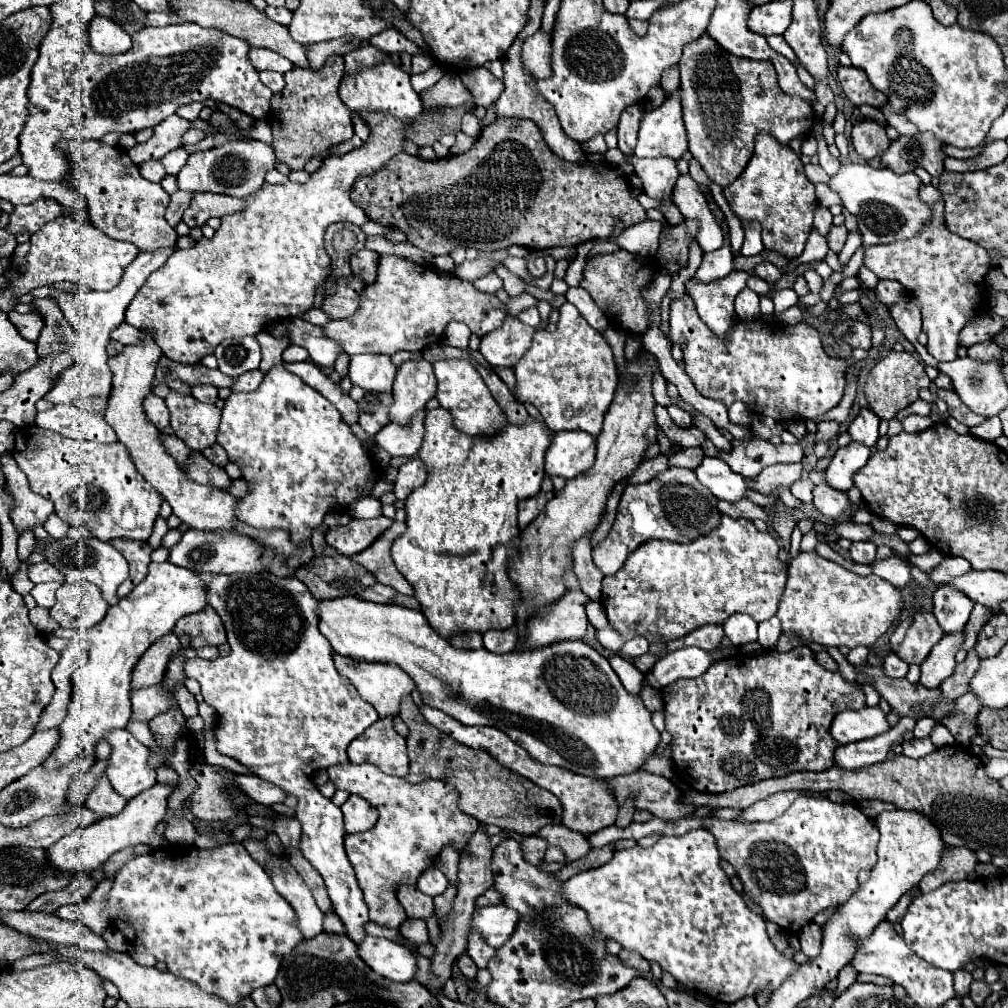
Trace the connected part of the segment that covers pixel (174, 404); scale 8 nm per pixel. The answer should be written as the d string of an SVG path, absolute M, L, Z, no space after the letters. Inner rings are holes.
M170 391L164 401L175 435L192 450L202 452L217 442L222 411L214 403L198 403L198 399L194 399L192 395L184 395L178 391Z

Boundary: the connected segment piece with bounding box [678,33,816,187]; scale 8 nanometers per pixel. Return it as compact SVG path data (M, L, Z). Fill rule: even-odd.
M708 33L700 35L692 43L684 47L684 55L678 63L682 85L680 85L680 97L682 97L682 111L684 111L684 125L688 131L688 149L694 155L694 159L702 165L702 169L708 173L712 181L716 181L720 187L732 185L736 177L746 169L752 151L754 151L754 139L756 135L771 128L771 135L782 145L790 145L796 137L808 137L814 123L816 113L812 105L806 99L792 97L784 93L778 85L778 77L774 71L774 65L770 61L756 61L756 59L744 59L728 53L722 49Z

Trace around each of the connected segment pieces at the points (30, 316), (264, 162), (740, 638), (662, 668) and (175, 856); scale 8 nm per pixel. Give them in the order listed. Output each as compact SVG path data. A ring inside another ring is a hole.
M30 311L26 315L20 313L8 313L8 319L12 321L12 325L20 331L20 335L28 341L36 341L40 335L40 329L44 327L44 319L38 311Z
M238 141L238 143L228 143L222 147L214 147L208 151L198 151L188 157L188 163L180 169L176 175L178 187L182 191L208 191L208 193L220 193L220 195L230 195L230 197L248 197L250 193L258 191L264 183L264 175L274 167L276 155L272 147L268 147L262 141Z
M734 613L734 615L730 615L724 621L722 627L724 627L724 633L730 639L730 643L734 643L738 647L756 641L758 623L750 615L746 615L746 613Z
M682 647L666 657L658 659L652 667L650 683L660 689L674 683L680 677L698 677L714 663L714 651L706 651L700 647Z
M228 843L228 845L220 845L214 849L196 849L196 847L178 847L178 845L168 845L162 849L156 849L148 855L136 855L134 859L130 859L128 863L124 863L124 867L116 873L116 879L112 883L112 889L108 893L108 901L106 901L106 915L110 917L112 927L116 927L118 931L122 931L122 935L136 945L144 945L158 961L164 961L168 965L168 969L184 979L190 979L194 983L198 983L202 987L202 991L206 993L214 993L218 997L222 997L228 1003L238 1003L242 995L250 995L256 987L266 987L270 983L274 983L278 969L280 969L280 961L286 953L290 953L300 941L302 941L302 931L298 927L298 915L296 911L290 907L290 903L274 889L270 877L266 875L266 871L262 869L262 865L258 865L250 853L244 849L242 843Z

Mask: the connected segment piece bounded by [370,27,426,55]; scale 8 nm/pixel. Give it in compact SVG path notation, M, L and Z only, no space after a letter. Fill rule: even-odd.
M386 29L378 35L374 35L370 39L372 45L384 49L386 53L410 53L410 55L424 55L426 51L422 47L418 47L414 41L410 41L408 37L404 37L398 29Z

